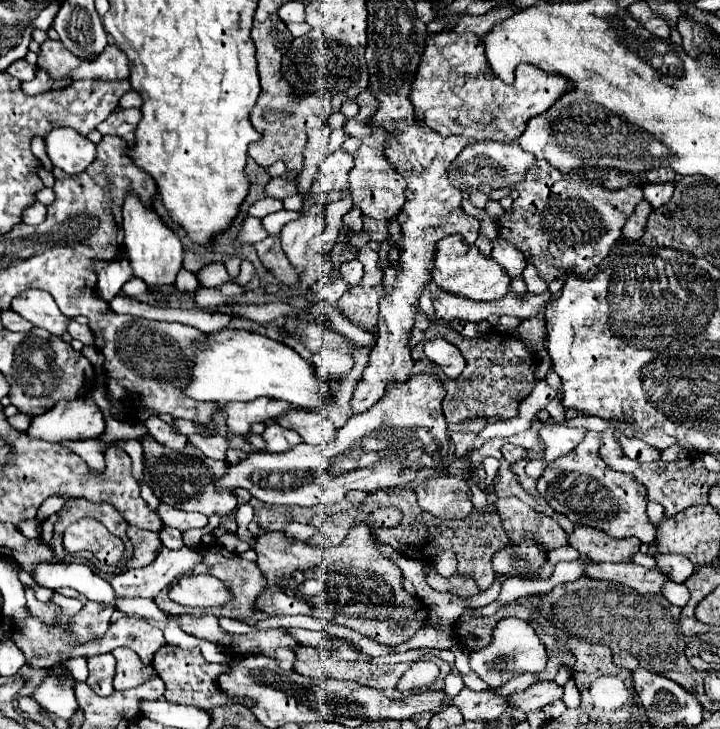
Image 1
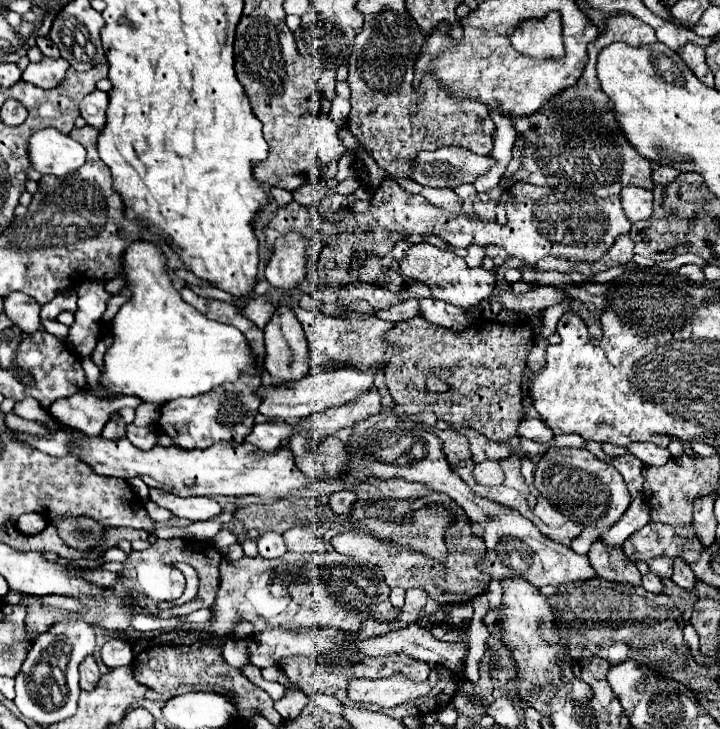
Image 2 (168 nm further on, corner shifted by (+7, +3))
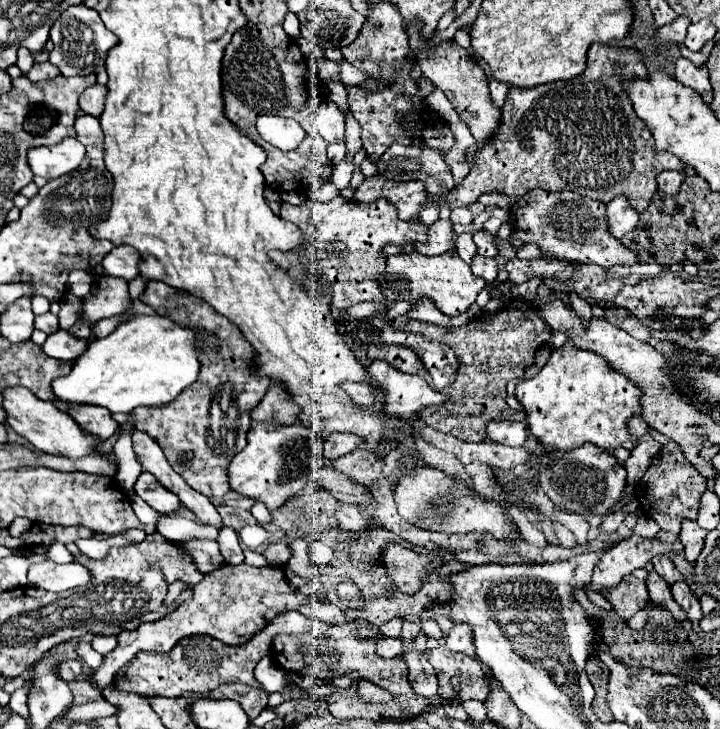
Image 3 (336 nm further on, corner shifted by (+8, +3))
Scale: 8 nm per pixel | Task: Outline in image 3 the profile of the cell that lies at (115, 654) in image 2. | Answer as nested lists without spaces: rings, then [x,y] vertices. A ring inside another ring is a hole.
[[[95,636],[91,640],[91,646],[101,654],[107,656],[107,652],[111,652],[117,646],[117,638],[115,636]]]

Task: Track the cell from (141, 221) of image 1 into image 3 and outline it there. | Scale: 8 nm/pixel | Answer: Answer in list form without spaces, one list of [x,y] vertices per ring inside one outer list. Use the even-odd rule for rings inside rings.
[[[135,314],[129,320],[121,322],[107,338],[93,340],[87,352],[75,360],[73,370],[53,382],[53,392],[63,402],[97,404],[109,408],[111,412],[133,412],[139,406],[163,406],[175,400],[187,386],[197,382],[201,372],[201,348],[217,352],[219,338],[203,328],[183,328],[167,314]]]

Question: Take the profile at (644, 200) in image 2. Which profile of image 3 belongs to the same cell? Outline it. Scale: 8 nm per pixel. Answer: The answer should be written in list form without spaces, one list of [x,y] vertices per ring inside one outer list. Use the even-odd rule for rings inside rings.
[[[617,196],[613,202],[609,202],[607,212],[609,212],[609,228],[615,238],[623,238],[631,228],[637,226],[641,218],[637,210],[631,210],[631,202],[623,196]]]

